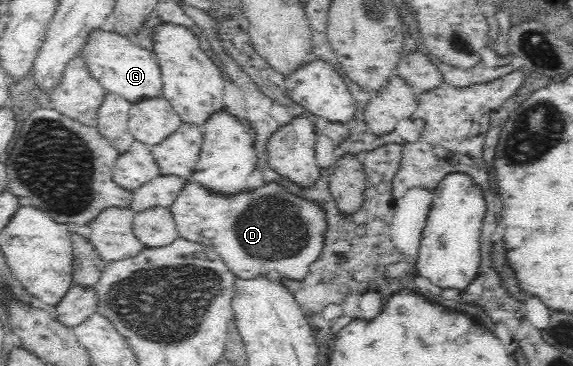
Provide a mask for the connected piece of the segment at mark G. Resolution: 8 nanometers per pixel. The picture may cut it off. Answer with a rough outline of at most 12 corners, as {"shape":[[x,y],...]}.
{"shape":[[98,28],[82,52],[106,92],[161,96],[152,52]]}

